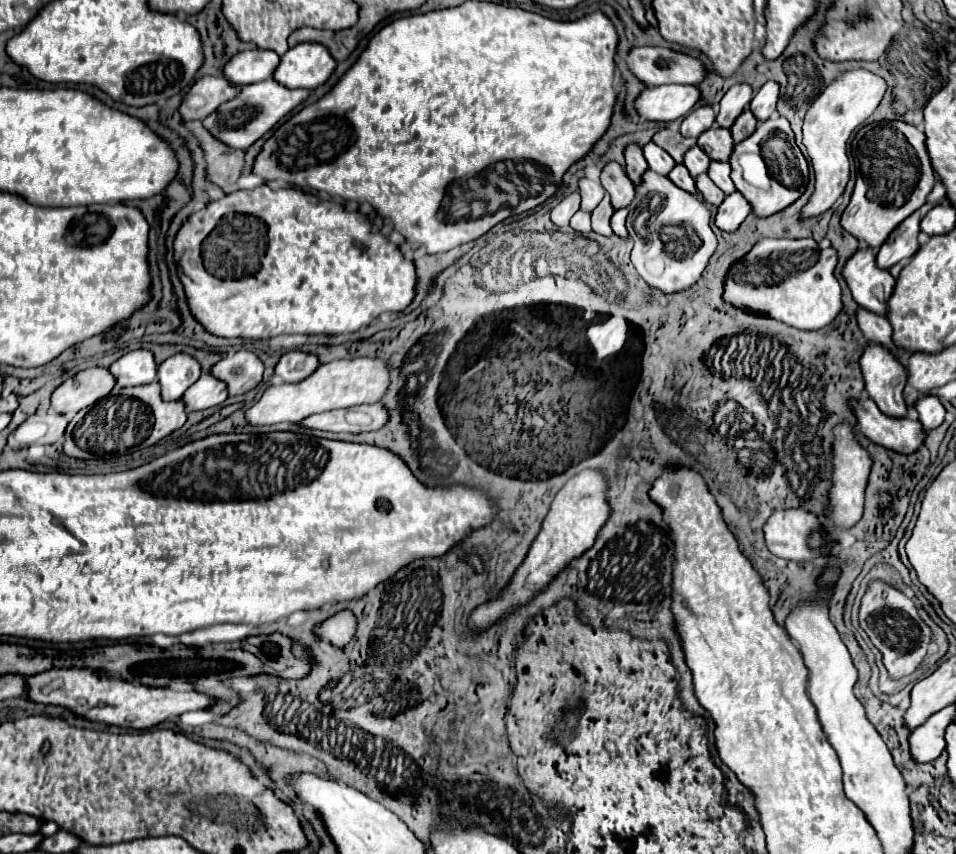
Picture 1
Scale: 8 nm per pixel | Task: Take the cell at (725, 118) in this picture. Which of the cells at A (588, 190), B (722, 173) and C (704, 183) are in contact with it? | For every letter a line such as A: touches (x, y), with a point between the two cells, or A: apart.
A: apart
B: apart
C: apart

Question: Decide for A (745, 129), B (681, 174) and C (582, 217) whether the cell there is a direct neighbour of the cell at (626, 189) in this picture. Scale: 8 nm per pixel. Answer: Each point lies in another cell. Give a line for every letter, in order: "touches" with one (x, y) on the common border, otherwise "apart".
A: apart
B: apart
C: apart

